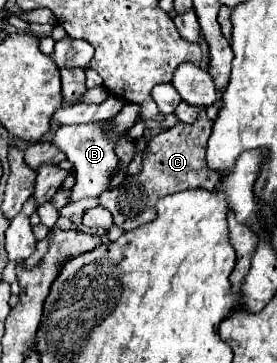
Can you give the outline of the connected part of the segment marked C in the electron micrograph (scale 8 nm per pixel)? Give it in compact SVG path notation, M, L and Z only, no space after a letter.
M199 111L199 117L193 125L177 123L175 127L167 129L167 135L161 131L159 135L149 139L149 151L143 157L141 173L125 177L125 181L119 187L107 189L99 197L101 205L111 211L117 227L129 231L141 223L155 219L155 203L165 195L185 191L189 187L209 187L209 191L213 191L221 175L213 171L205 161L205 147L211 135L211 127L213 121L205 115L205 111Z

